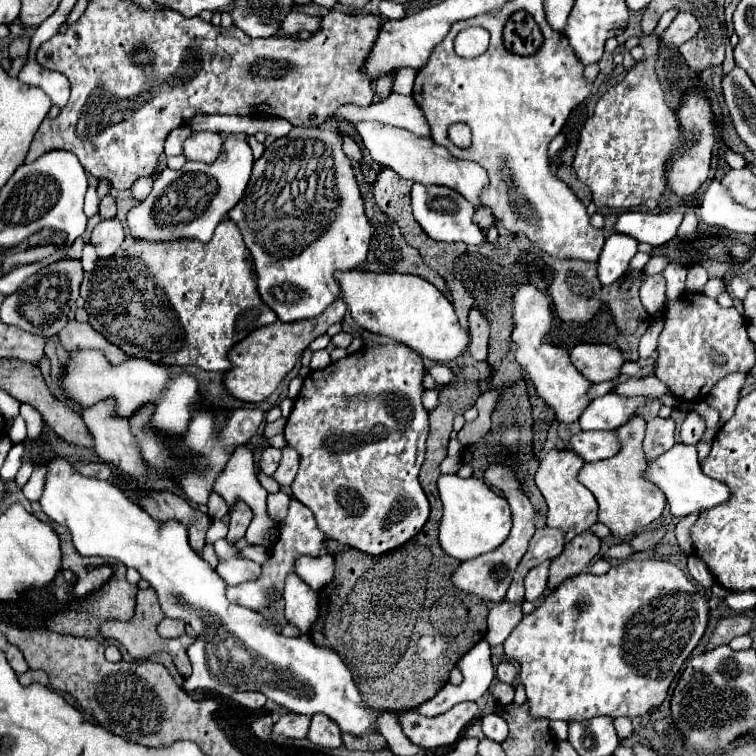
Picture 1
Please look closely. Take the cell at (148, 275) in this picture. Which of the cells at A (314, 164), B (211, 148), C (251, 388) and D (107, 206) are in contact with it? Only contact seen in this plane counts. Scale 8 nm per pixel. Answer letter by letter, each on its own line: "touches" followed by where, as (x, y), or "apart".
A: touches (252, 267)
B: apart
C: touches (242, 340)
D: apart

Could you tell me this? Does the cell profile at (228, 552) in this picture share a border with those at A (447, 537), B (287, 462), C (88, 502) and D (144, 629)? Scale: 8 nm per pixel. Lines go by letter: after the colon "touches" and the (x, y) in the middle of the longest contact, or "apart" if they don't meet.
A: apart
B: apart
C: touches (220, 577)
D: apart

